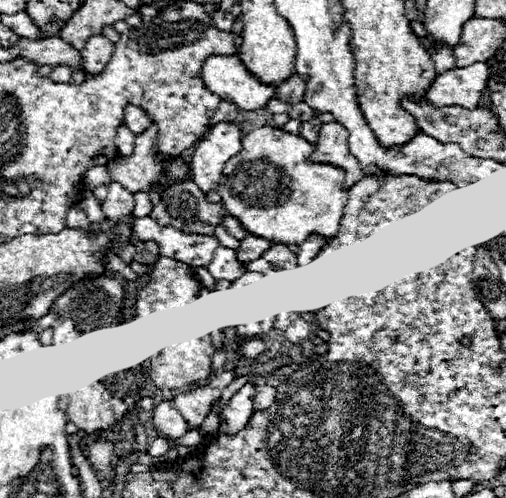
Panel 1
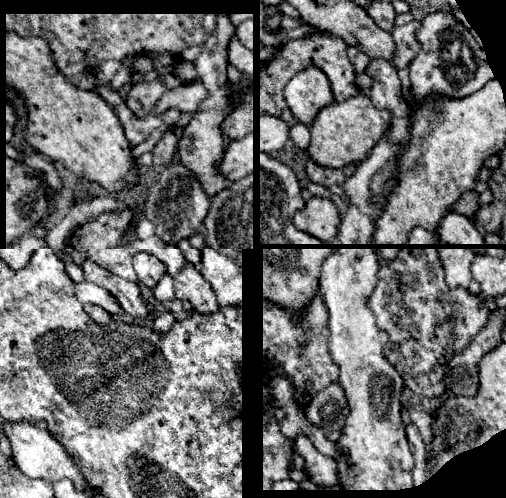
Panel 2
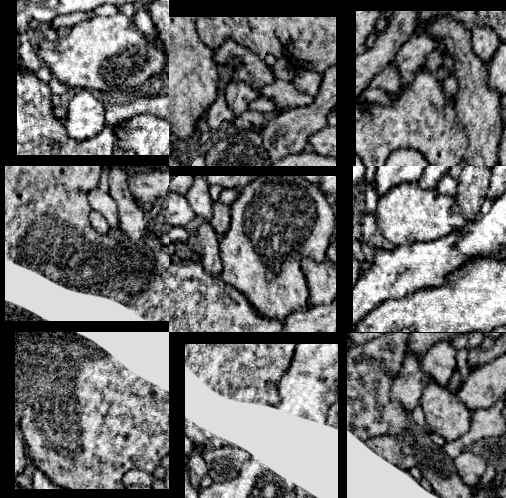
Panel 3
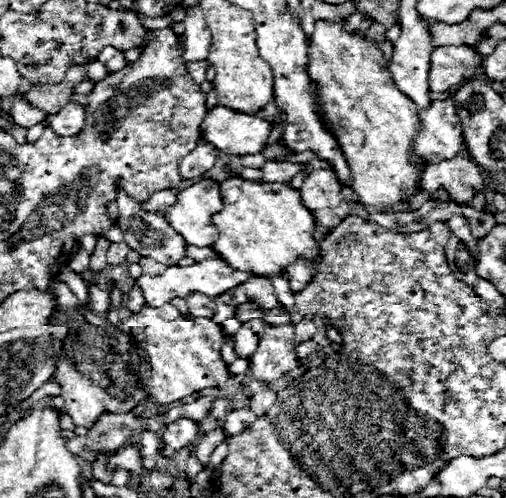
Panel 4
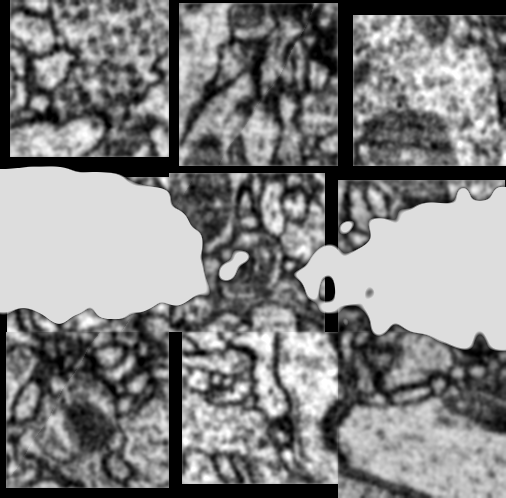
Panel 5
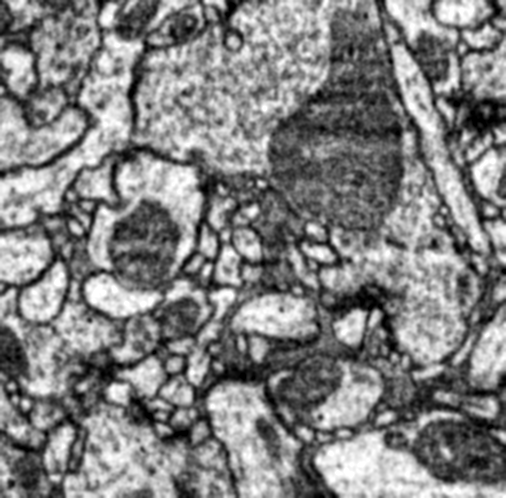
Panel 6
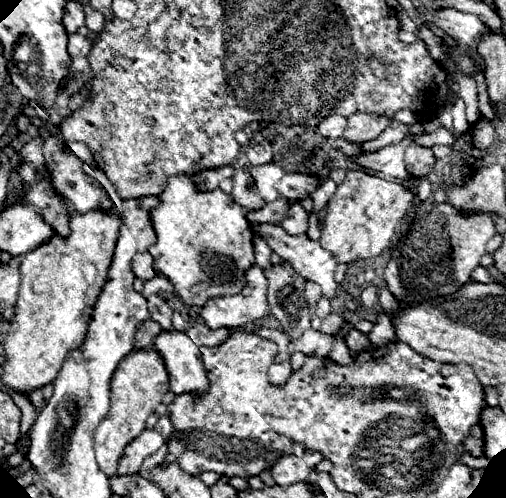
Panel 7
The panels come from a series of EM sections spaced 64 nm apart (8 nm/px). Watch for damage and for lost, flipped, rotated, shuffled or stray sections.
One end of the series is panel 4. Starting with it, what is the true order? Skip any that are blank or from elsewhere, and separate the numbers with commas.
4, 7, 1, 6, 3, 2, 5

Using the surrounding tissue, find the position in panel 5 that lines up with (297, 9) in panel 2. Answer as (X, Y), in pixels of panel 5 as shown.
(49, 363)

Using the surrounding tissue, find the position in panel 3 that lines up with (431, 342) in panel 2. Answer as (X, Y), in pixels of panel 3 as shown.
(355, 419)

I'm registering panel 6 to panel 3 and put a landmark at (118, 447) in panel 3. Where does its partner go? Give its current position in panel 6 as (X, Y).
(290, 10)

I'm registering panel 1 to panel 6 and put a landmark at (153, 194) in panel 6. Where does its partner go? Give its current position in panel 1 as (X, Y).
(313, 197)

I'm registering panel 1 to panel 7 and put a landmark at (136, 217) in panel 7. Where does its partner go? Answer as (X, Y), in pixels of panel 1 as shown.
(346, 164)

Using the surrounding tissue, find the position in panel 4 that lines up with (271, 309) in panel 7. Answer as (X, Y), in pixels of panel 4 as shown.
(166, 223)

